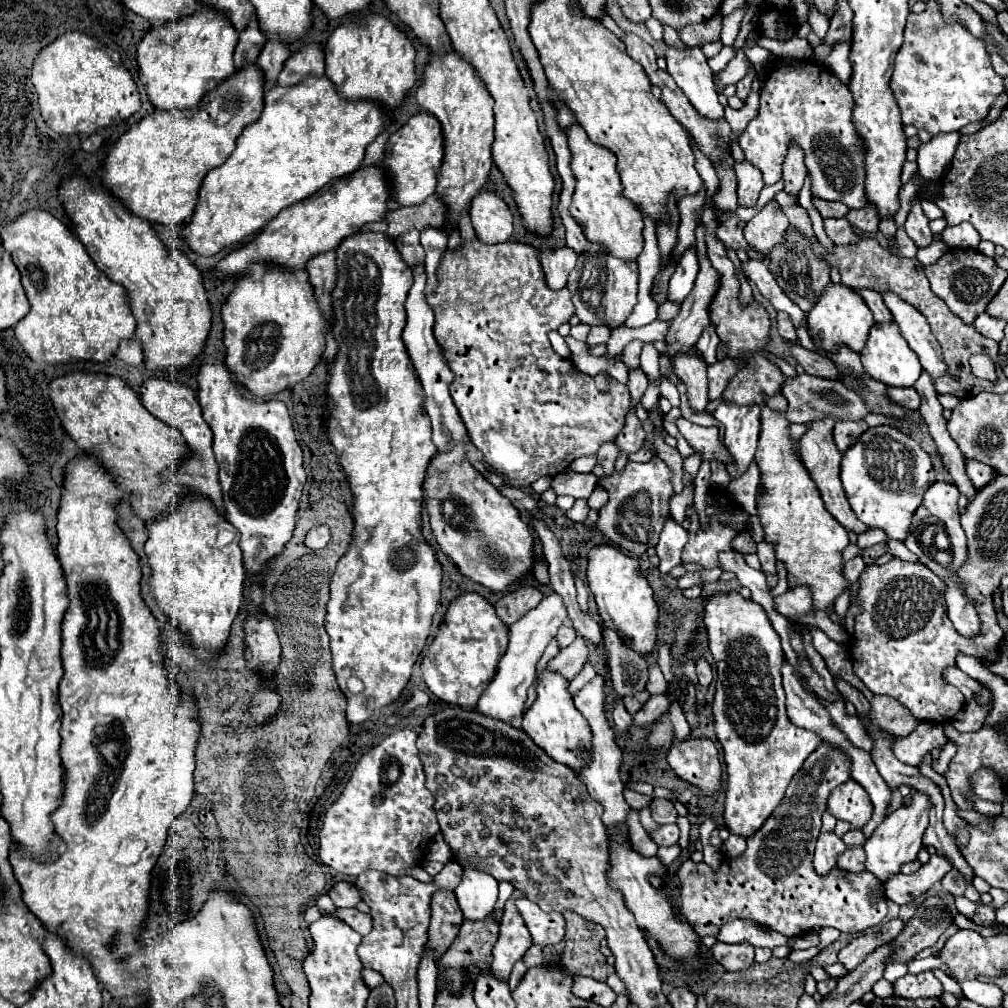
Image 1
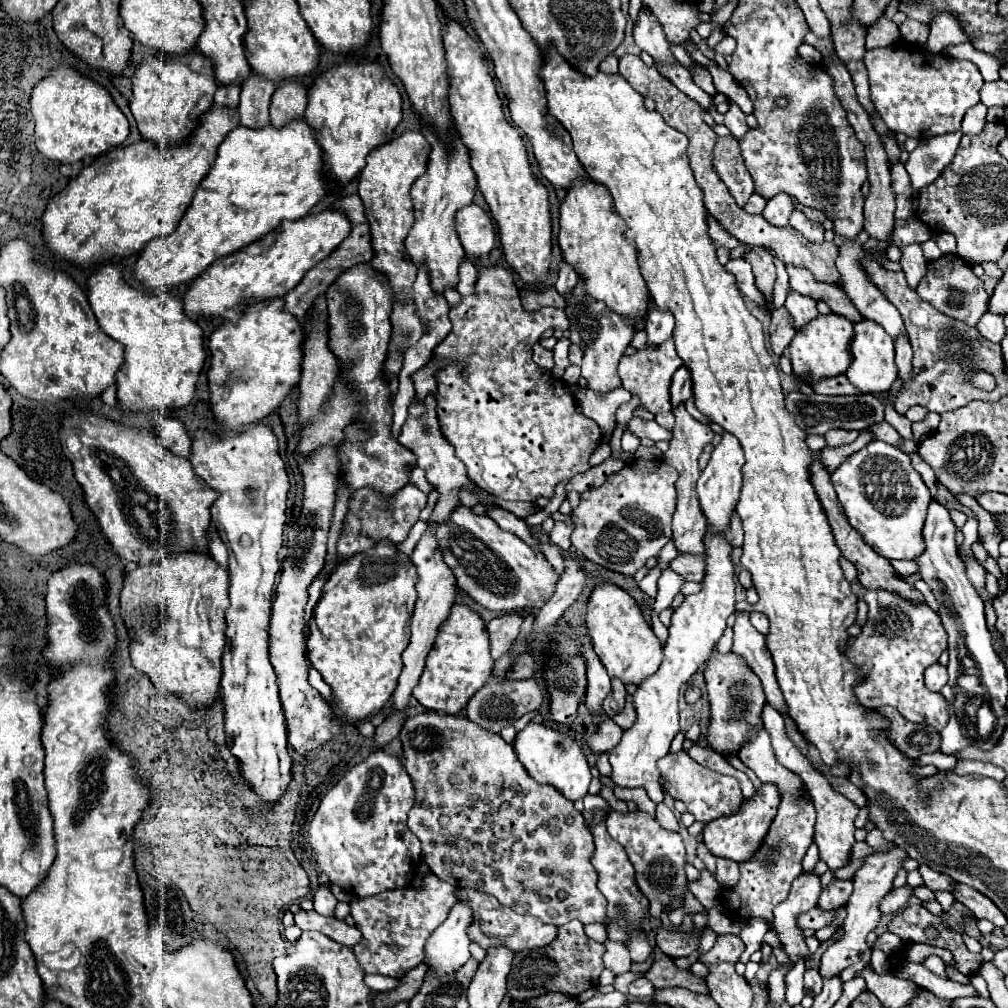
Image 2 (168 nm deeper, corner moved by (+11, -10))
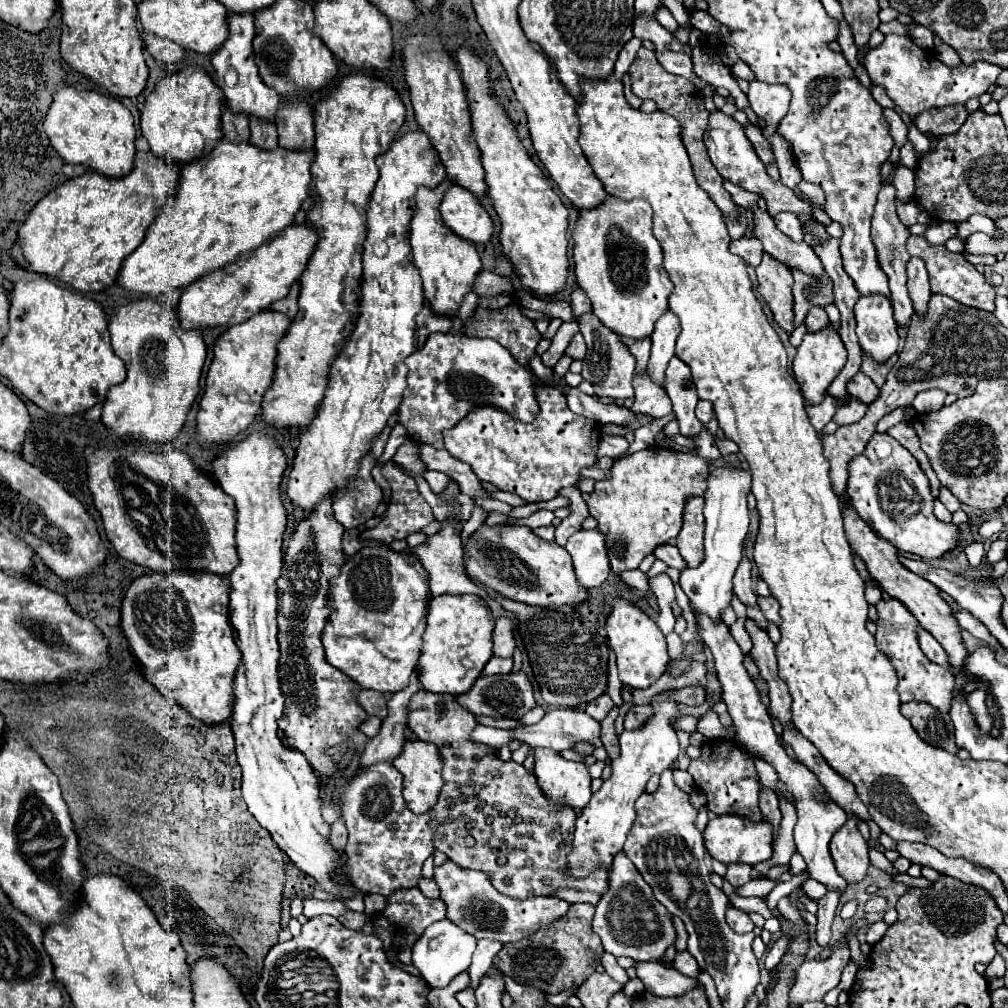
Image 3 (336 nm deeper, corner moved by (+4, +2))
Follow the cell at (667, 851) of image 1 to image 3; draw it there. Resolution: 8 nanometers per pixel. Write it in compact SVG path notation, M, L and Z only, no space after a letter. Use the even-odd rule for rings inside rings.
M671 916L671 922L677 930L677 940L675 940L675 948L681 952L681 950L687 950L687 930L683 926L683 922L677 918L677 916Z

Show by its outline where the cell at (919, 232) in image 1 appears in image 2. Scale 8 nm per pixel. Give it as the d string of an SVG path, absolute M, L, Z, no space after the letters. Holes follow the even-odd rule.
M910 244L902 248L902 272L906 274L906 282L912 290L916 290L918 280L922 280L922 276L926 274L926 258L922 254L920 244Z

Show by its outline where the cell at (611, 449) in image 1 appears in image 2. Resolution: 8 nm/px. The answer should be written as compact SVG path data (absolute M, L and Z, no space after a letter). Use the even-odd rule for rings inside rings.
M578 385L574 386L573 389L577 390L576 398L584 414L594 420L604 432L612 432L614 430L614 424L616 424L616 408L624 402L628 402L632 398L632 394L628 394L624 388L616 388L608 394L604 394L602 398L596 398L596 394L588 388L582 390Z

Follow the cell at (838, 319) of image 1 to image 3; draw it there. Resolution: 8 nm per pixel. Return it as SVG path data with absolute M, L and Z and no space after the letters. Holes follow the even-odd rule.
M829 324L827 328L819 330L819 332L805 334L801 346L797 348L797 356L793 360L793 374L801 386L801 392L807 398L807 402L821 402L821 396L825 396L825 392L827 392L827 384L835 380L837 372L841 372L845 362L847 362L847 348L845 348L839 332L833 328L833 324Z

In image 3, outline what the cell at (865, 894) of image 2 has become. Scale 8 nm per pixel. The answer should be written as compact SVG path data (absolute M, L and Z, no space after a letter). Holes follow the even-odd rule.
M857 918L843 938L831 946L831 956L827 960L807 960L797 972L797 984L789 992L789 1004L803 1004L807 1000L821 1000L829 990L839 984L843 968L849 964L849 936L851 932L861 932L869 926L867 918Z

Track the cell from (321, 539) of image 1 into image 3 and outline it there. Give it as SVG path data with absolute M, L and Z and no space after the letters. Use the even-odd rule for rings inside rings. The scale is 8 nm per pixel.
M325 496L291 534L283 570L277 580L277 624L281 648L279 670L283 682L281 688L287 698L285 716L281 716L279 728L285 732L285 744L305 754L307 762L321 776L333 776L337 772L337 764L325 756L325 750L347 740L349 732L367 718L367 712L355 700L355 692L361 688L325 660L321 644L321 632L329 618L329 580L337 576L345 562L345 554L341 550L343 530L345 528L335 520L329 496Z

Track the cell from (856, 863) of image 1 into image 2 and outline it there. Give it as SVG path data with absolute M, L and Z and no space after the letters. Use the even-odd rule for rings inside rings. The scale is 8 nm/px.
M834 878L834 880L822 890L822 896L820 896L820 900L818 900L818 906L820 906L822 910L828 910L828 912L830 912L830 910L836 910L836 908L840 908L840 906L844 906L844 904L848 902L850 894L852 894L852 882Z

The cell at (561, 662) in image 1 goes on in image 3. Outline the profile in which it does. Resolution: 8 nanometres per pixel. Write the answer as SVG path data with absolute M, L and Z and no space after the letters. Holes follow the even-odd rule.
M525 672L481 676L477 678L477 684L469 692L465 692L465 696L457 696L457 702L477 716L491 716L497 720L505 720L505 718L519 720L523 714L527 714L535 706L533 686Z

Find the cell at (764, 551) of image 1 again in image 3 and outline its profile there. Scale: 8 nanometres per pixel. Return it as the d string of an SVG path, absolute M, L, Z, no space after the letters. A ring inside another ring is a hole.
M761 596L757 604L759 604L761 612L765 614L765 618L771 620L771 622L775 622L779 626L779 602L773 596L767 596L767 598Z

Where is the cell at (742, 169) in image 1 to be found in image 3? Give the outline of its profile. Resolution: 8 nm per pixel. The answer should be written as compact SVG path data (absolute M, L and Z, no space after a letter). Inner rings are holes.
M713 112L709 116L709 128L705 132L705 146L707 146L707 152L709 152L709 158L713 162L713 166L719 170L719 174L737 184L739 188L743 190L749 190L749 192L757 192L765 198L767 202L767 212L771 216L775 216L777 212L783 212L783 210L789 210L789 212L795 212L795 214L805 214L805 216L813 216L811 212L811 204L801 200L793 190L785 188L781 182L773 182L767 172L765 172L765 164L757 158L757 152L753 152L753 144L749 144L745 132L743 132L743 126L739 122L735 122L731 116L725 116L723 112Z

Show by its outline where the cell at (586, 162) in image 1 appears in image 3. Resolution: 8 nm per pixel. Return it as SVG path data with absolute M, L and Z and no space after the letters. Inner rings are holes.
M607 194L599 206L579 212L571 238L577 284L589 296L597 318L621 336L635 340L651 336L653 324L667 310L673 284L661 266L663 254L651 230L649 204L645 200L627 202Z

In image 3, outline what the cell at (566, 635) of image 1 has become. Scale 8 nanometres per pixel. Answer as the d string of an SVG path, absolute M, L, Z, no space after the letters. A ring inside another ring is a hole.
M493 656L493 658L487 662L483 674L507 674L511 668L513 668L513 658Z

